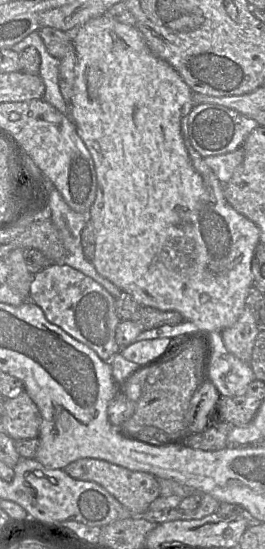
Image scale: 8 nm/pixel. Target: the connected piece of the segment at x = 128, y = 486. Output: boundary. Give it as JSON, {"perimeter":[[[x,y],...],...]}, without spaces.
{"perimeter":[[[81,458],[63,469],[69,476],[81,481],[95,482],[108,491],[133,516],[142,515],[149,505],[160,496],[157,478],[146,472],[131,471],[100,459]]]}

